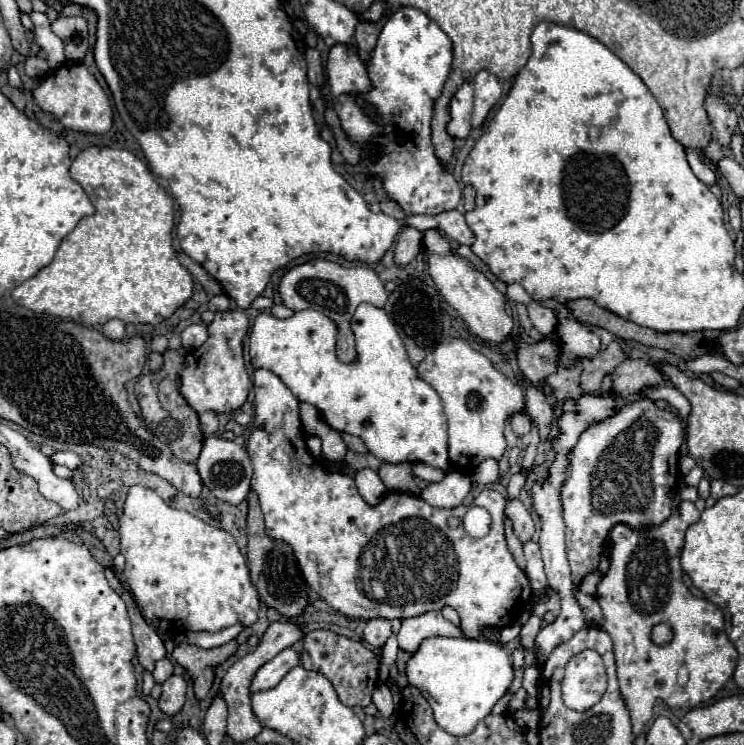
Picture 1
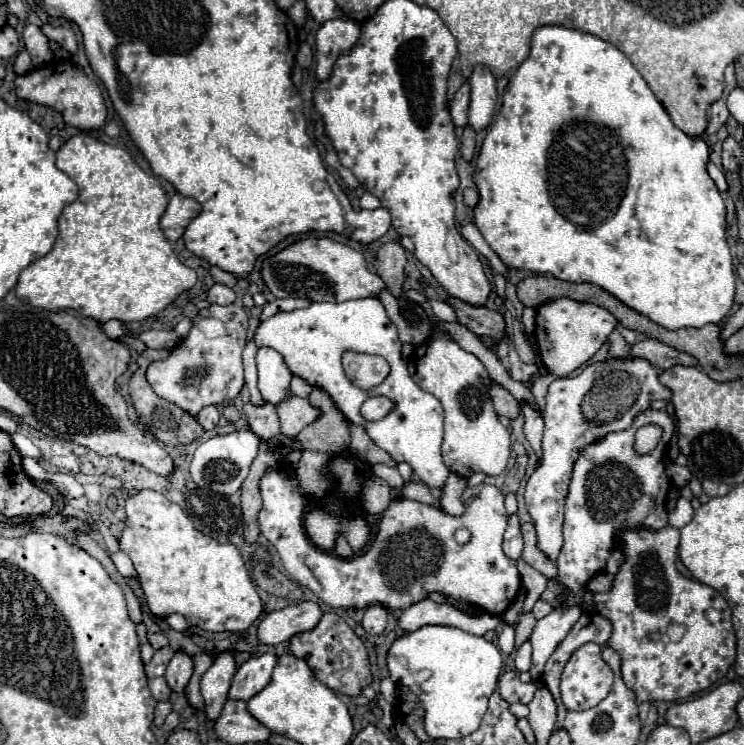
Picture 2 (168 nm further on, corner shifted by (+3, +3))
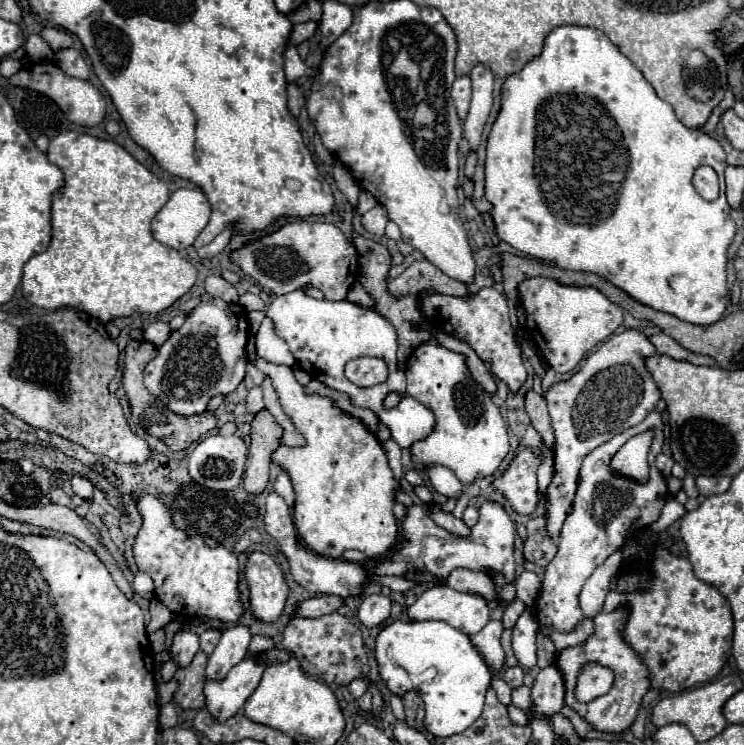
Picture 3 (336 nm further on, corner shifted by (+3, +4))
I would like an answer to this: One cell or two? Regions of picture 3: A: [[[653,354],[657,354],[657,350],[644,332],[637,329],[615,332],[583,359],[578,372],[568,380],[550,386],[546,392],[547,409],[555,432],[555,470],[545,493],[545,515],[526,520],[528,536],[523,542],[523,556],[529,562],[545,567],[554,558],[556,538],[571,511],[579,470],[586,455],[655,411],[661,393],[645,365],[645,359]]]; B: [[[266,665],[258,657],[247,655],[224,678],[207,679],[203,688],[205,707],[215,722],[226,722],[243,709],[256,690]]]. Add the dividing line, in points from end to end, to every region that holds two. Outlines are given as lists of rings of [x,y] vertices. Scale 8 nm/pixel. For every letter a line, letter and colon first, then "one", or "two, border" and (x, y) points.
A: two, border (545, 515), (545, 530), (550, 536), (555, 538)
B: one

